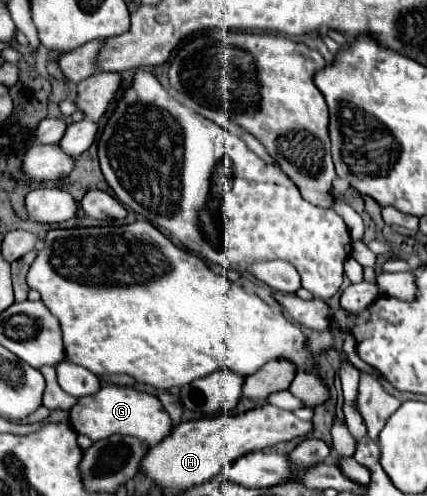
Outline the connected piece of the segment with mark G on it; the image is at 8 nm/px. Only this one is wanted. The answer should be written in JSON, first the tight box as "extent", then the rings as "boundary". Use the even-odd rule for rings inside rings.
{"extent":[69,384,173,448],"boundary":[[[115,384],[103,386],[95,396],[79,398],[77,404],[69,410],[69,422],[77,430],[77,434],[89,436],[93,442],[105,440],[113,434],[121,434],[139,438],[145,448],[157,446],[173,430],[169,414],[163,410],[161,402],[153,394],[139,392],[131,386],[115,386]]]}

